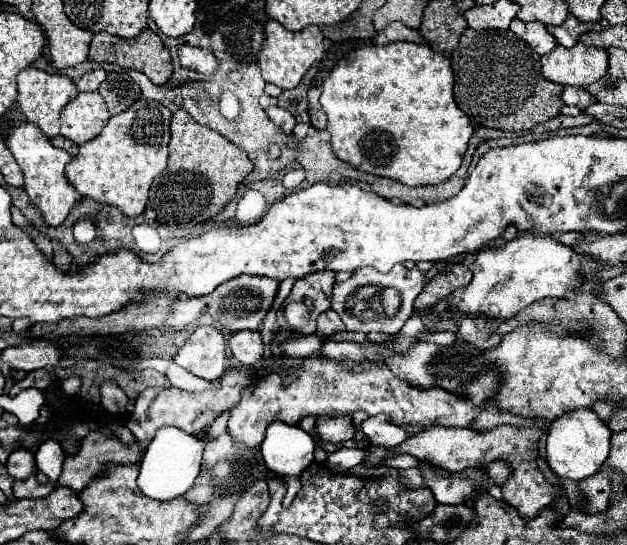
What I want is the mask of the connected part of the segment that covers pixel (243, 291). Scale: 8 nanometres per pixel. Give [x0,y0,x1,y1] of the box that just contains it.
[162,275,280,333]

